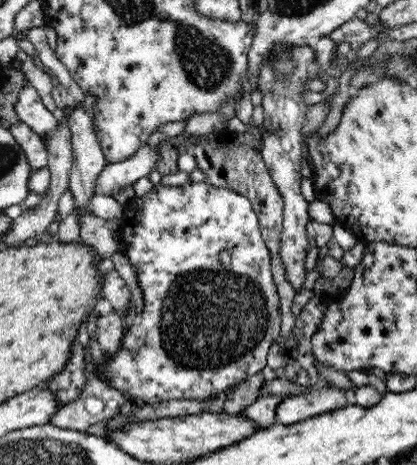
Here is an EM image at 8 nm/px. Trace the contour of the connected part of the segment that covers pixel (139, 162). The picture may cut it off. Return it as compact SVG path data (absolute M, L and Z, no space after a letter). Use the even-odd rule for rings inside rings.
M143 145L137 152L123 162L108 163L98 176L96 195L116 196L122 189L130 189L138 179L148 176L156 171L158 149Z

